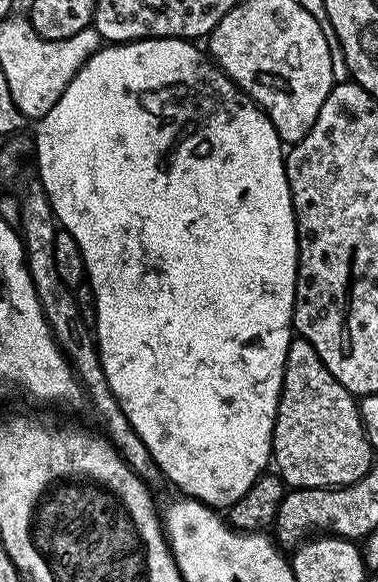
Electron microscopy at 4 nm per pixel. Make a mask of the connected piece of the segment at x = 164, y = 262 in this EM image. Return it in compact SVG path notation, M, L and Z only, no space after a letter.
M156 36L149 40L131 40L127 44L108 43L106 46L100 47L98 52L92 54L84 62L83 68L77 70L73 82L69 82L69 86L65 86L65 90L61 94L61 98L57 98L53 110L49 110L49 114L45 114L34 125L35 164L39 167L37 179L49 198L56 221L61 225L62 231L73 234L73 238L83 255L83 261L87 267L86 279L95 295L95 319L93 321L95 343L99 346L99 357L101 358L101 366L105 370L105 378L109 378L109 386L113 389L113 394L117 398L121 410L125 410L125 418L129 418L129 422L133 426L133 430L137 430L141 442L145 442L145 446L149 446L149 454L153 454L153 458L164 477L168 481L172 480L183 491L180 493L184 497L200 500L202 504L208 504L216 510L226 510L246 494L246 491L257 482L259 476L268 471L273 460L271 435L275 429L275 415L279 405L279 395L283 389L285 358L293 339L295 275L299 265L299 239L295 229L295 211L293 210L291 191L287 181L284 141L280 140L273 122L269 122L266 114L217 67L215 61L204 49L202 52L198 48L199 46L198 43L189 40L175 40L172 36L169 38Z

